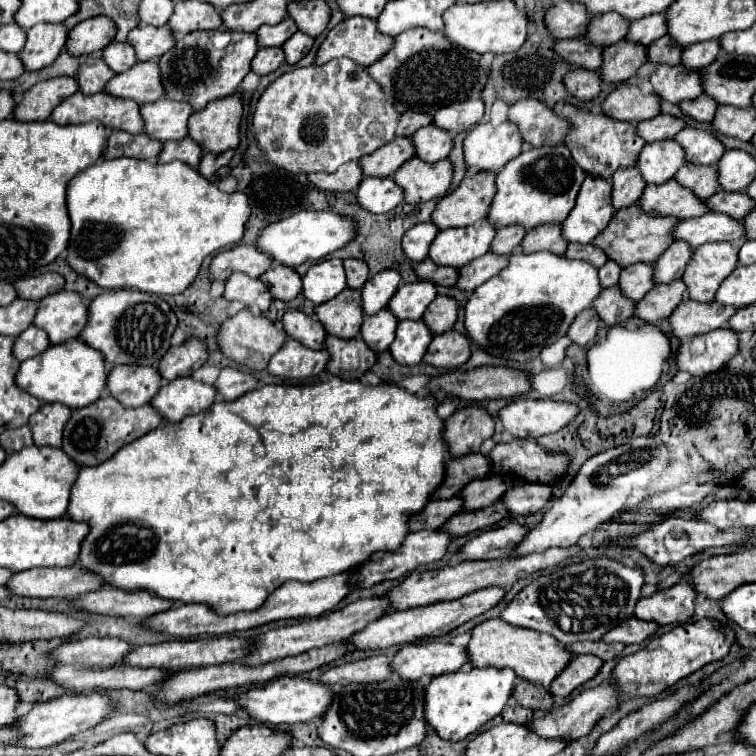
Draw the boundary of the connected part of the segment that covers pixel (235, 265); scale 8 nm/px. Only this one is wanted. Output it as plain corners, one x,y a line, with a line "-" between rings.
239,244
231,250
219,252
211,262
211,280
227,280
233,272
245,272
253,278
259,278
269,270
273,258
263,252
257,244

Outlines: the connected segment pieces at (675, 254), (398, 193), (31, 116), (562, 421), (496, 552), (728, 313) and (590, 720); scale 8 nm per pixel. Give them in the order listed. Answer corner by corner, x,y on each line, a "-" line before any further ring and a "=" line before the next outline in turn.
679,240
679,242
673,242
663,254
661,258
653,264
653,270
655,270
655,282
673,282
673,280
679,280
685,272
685,266
689,264
693,256
693,248
=
367,176
361,180
357,200
365,210
373,214
383,214
403,202
403,188
397,186
389,176
387,178
=
59,76
45,82
35,84
31,90
25,92
23,102
15,108
13,116
17,120
47,120
55,106
63,102
63,96
69,98
79,90
79,84
71,76
=
519,398
499,412
499,420
513,436
537,440
565,428
577,414
579,408
569,402
=
509,522
501,528
491,528
469,540
463,548
459,548
455,560
493,560
493,558
505,558
517,544
521,544
521,538
529,534
527,526
521,526
517,522
=
689,298
675,308
675,312
669,316
669,324
673,334
683,340
727,326
735,312
735,306
723,306
719,302
695,302
=
605,682
597,688
591,688
591,690
583,690
581,694
577,694
571,702
547,712
543,718
539,720
533,720
527,724
529,730
533,730
533,734
541,736
541,738
567,738
567,740
577,740
581,736
587,736
595,722
599,718
605,716
605,710
609,708
617,708
617,698
613,698
613,684
611,682

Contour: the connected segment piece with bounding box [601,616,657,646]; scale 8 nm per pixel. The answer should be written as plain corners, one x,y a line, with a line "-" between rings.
635,616
627,618
625,622
617,624
613,630
609,630
601,640
603,642
621,642
621,644
641,644
657,630
657,624
639,620

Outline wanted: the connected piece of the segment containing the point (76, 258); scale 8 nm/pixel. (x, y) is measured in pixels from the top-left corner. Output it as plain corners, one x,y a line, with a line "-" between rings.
115,158
115,160
103,160
97,162
93,166
89,166
87,170
83,170
81,174
77,174
67,190
67,206
69,206
69,218
71,218
71,238
69,238
69,252
67,252
67,262
73,266
73,270
77,270
79,274
87,276
89,280
93,280
95,284
99,284
101,288
111,288
111,290
119,290
119,288
137,288
141,292
151,292
151,294
181,294
183,290
187,290
187,286
191,286
191,282
195,280
195,276
201,270
203,260
221,250
227,248
231,244
237,244
243,238
245,232
245,224
251,216
251,206
249,200
243,192
233,192
233,194
225,194
217,188
217,182
207,180
205,176
199,174
199,170
187,166
181,160
169,162
169,164
157,164
157,162
149,162
149,160
137,160
137,158

